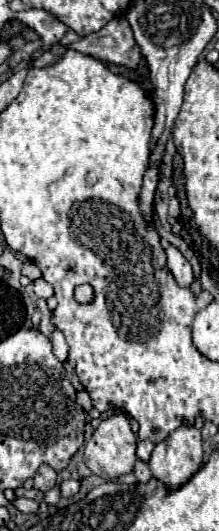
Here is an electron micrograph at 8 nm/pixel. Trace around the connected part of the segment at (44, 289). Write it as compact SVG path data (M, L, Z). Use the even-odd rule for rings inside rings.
M40 278L40 280L36 280L36 282L34 282L34 292L36 292L36 296L38 296L38 298L44 298L44 300L48 300L48 298L54 294L52 286L50 286L44 278Z

